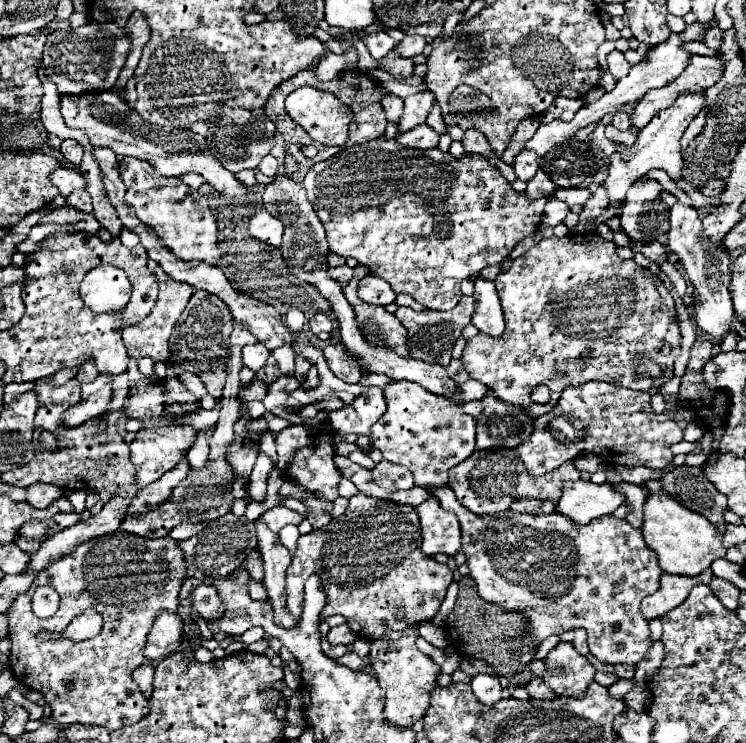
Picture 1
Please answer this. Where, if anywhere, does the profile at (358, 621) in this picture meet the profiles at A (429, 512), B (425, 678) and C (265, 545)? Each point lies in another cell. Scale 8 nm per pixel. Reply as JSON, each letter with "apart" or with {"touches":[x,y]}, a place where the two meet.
{"A":{"touches":[421,535]},"B":{"touches":[394,630]},"C":{"touches":[286,593]}}

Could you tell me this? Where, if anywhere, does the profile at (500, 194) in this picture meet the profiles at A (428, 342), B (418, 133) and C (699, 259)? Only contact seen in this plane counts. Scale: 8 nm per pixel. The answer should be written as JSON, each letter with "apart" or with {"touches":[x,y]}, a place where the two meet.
{"A":{"touches":[448,309]},"B":{"touches":[413,148]},"C":"apart"}

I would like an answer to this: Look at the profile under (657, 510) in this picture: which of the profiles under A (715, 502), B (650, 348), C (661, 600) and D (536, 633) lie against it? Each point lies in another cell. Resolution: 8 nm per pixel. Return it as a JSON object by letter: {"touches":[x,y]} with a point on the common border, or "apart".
{"A":{"touches":[692,511]},"B":"apart","C":{"touches":[685,575]},"D":{"touches":[652,550]}}

